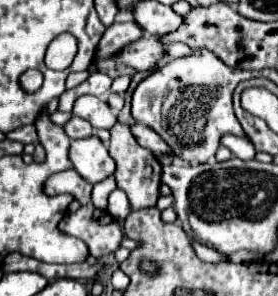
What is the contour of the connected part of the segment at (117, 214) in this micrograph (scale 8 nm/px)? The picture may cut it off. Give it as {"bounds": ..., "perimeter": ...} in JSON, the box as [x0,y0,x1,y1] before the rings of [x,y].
{"bounds":[107,189,131,223],"perimeter":[[[115,189],[115,191],[109,195],[109,207],[107,207],[107,211],[109,211],[119,223],[123,223],[123,221],[131,215],[129,199],[127,199],[127,195],[125,195],[121,189]]]}

